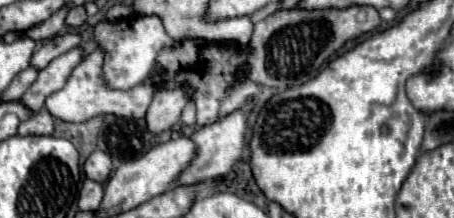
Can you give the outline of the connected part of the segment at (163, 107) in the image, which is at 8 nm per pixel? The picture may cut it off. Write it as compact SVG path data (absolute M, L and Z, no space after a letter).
M177 86L171 90L165 88L157 90L147 110L147 128L153 134L171 130L179 122L181 110L187 102L189 102L189 92L185 86Z

